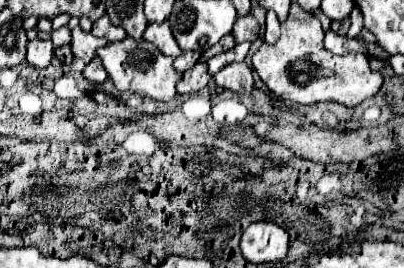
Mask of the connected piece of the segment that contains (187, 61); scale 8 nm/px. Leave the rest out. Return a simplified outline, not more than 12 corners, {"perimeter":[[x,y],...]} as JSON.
{"perimeter":[[202,51],[184,53],[174,61],[174,69],[184,73],[198,63]]}

